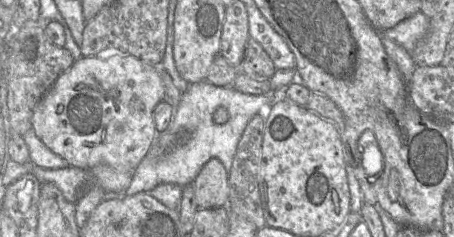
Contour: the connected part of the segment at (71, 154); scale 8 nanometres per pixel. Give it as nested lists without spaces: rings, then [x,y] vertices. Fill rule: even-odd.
[[[112,55],[108,58],[98,58],[96,56],[81,57],[79,60],[76,60],[66,72],[62,73],[57,78],[53,86],[40,100],[32,117],[32,129],[48,149],[63,158],[71,167],[91,170],[99,164],[107,164],[120,172],[133,173],[147,154],[158,133],[155,128],[154,109],[156,105],[164,99],[165,89],[159,74],[159,69],[155,65],[144,62],[133,55]]]

